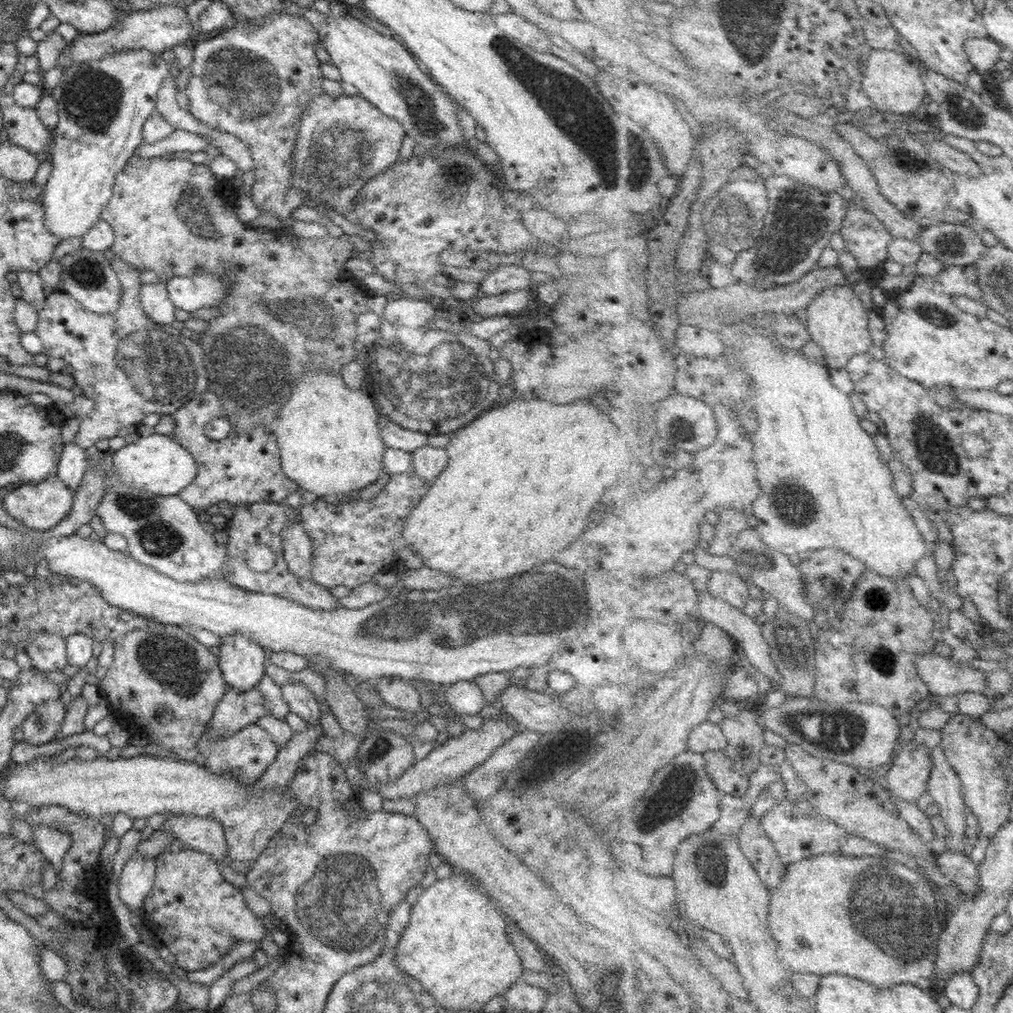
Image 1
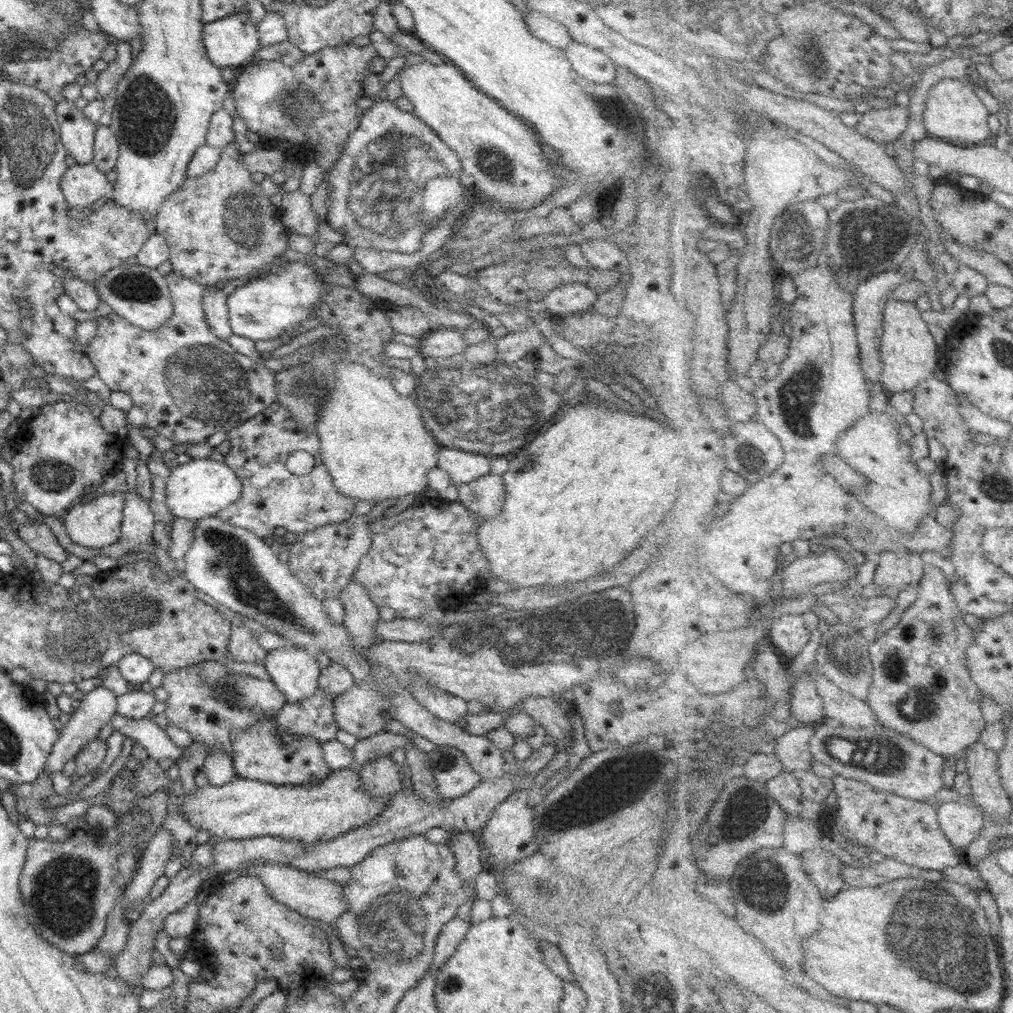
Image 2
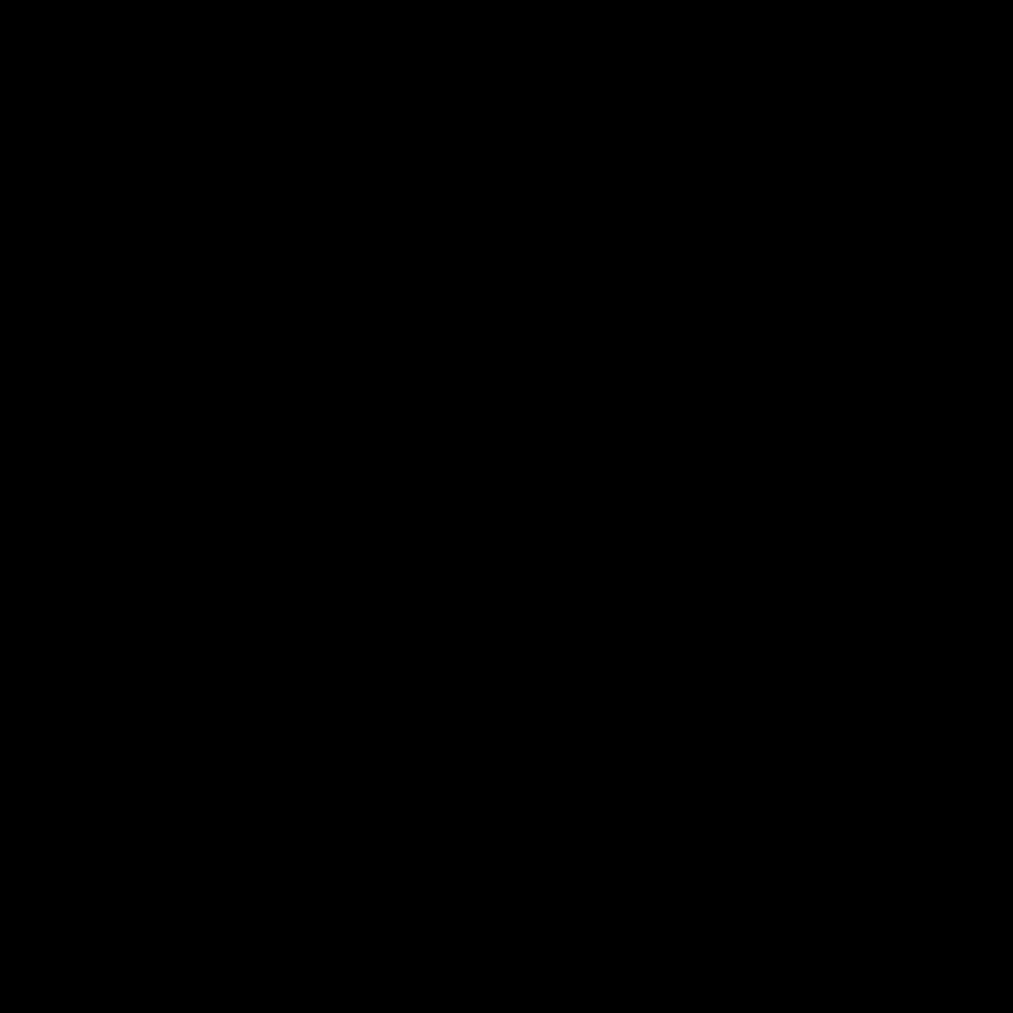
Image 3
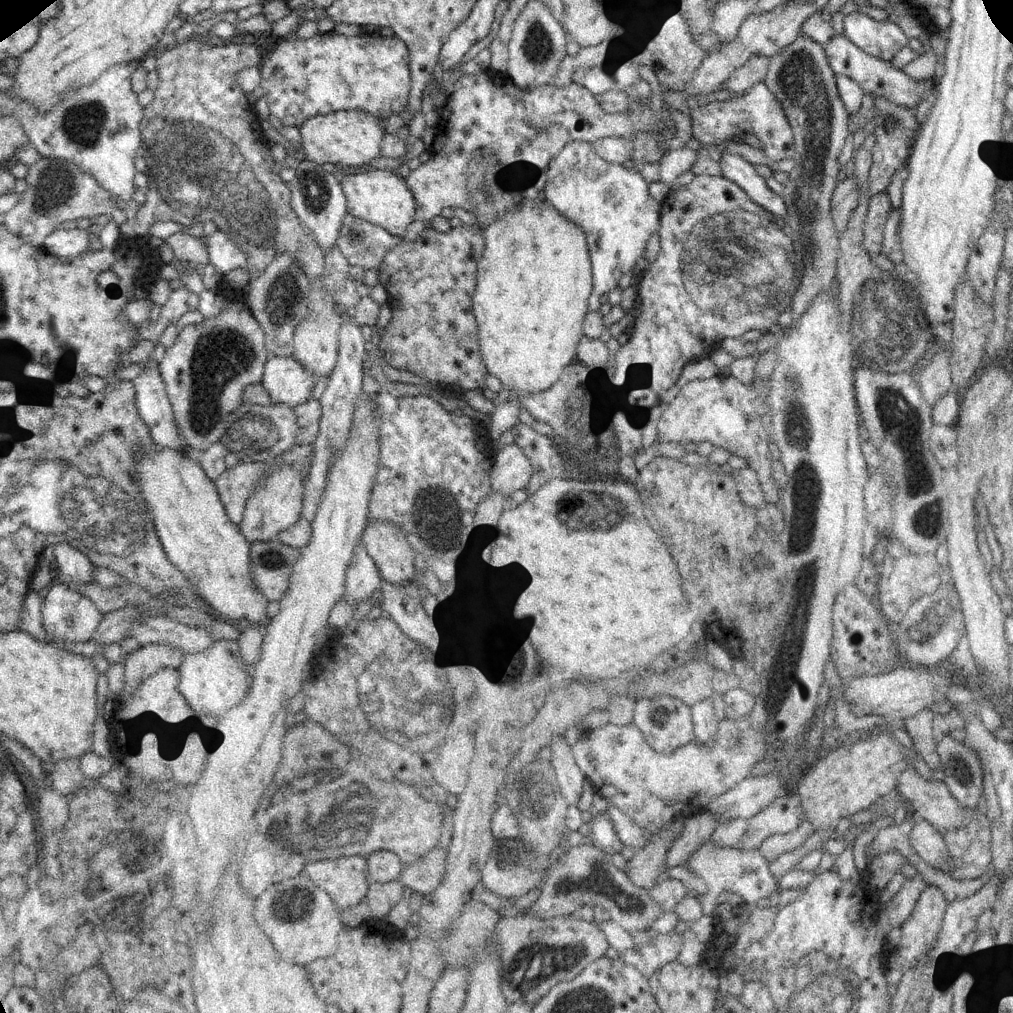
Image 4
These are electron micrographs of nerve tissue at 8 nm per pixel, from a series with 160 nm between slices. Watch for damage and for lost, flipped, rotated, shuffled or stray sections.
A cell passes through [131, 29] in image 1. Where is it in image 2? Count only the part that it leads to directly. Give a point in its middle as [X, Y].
[233, 41]

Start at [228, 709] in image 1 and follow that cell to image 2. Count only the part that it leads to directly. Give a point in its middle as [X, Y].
[314, 717]

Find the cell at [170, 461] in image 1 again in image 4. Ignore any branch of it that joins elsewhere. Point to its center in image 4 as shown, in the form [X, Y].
[381, 198]

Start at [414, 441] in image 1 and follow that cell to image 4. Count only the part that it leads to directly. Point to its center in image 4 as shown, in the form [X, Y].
[511, 471]

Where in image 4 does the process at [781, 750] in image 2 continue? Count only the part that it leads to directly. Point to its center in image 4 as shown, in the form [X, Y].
[424, 878]

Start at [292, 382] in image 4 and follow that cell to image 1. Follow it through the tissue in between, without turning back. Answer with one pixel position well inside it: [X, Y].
[242, 662]

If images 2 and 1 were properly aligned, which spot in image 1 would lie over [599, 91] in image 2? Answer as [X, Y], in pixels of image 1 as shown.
[540, 66]

